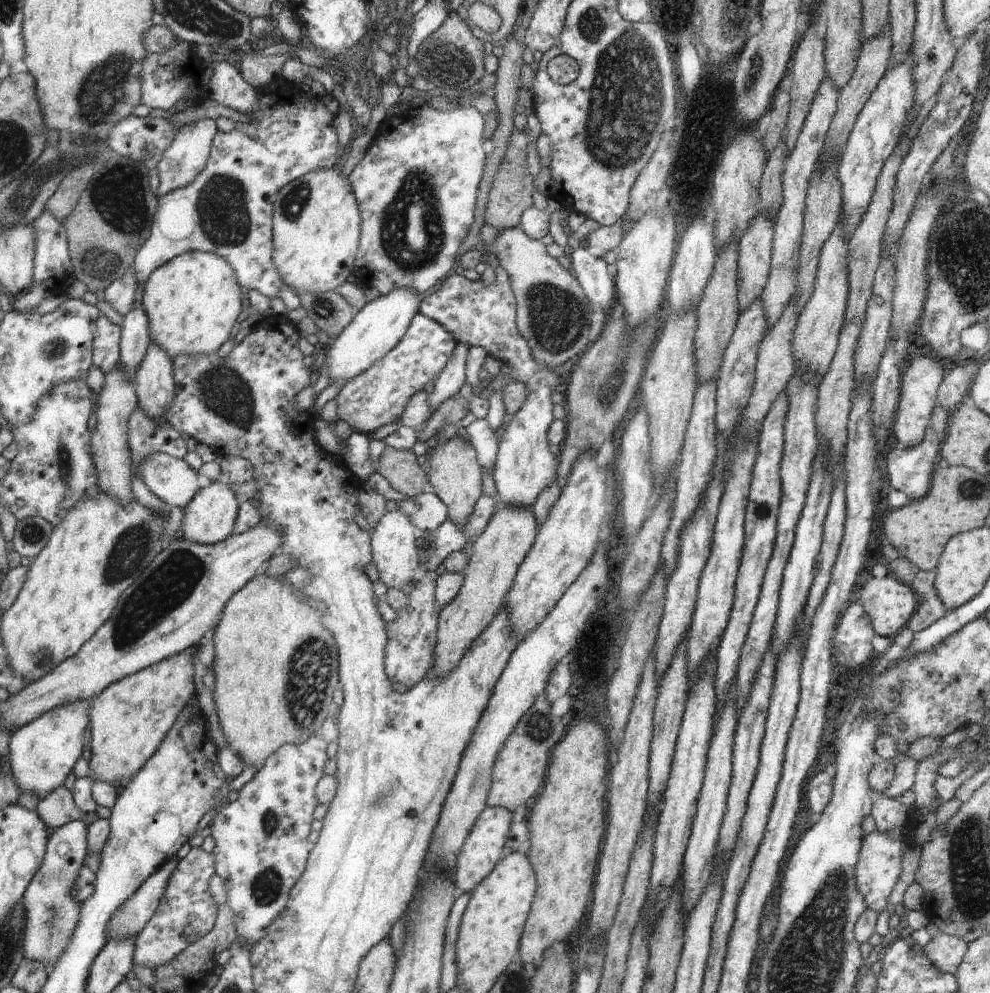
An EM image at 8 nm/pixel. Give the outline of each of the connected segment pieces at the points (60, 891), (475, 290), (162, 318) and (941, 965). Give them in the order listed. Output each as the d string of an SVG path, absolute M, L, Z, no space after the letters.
M84 820L72 821L57 828L48 839L40 868L23 894L20 903L25 918L22 954L24 959L42 963L47 974L52 972L54 965L71 943L72 933L78 924L82 902L73 899L73 890L88 852L87 826Z
M500 266L496 267L496 282L490 287L484 286L482 281L471 281L463 275L449 274L440 285L432 292L424 295L419 304L419 313L425 317L435 320L442 325L446 332L449 332L456 342L469 344L470 347L482 347L487 354L494 356L500 362L510 365L512 372L509 374L518 382L526 385L528 394L522 408L513 414L512 420L500 431L499 452L497 462L493 470L493 478L497 490L498 504L531 506L540 496L540 492L555 481L557 475L558 458L550 452L550 444L547 439L548 427L552 424L554 403L550 399L552 392L562 390L560 388L560 377L554 372L554 367L547 367L536 362L531 355L531 350L526 340L518 332L516 326L517 304L514 291L511 289L511 282L507 272Z
M204 251L181 254L154 270L146 281L141 305L149 320L149 335L154 343L174 360L178 355L209 355L226 342L232 326L243 317L242 288L234 269L221 256Z
M937 933L923 946L924 956L942 973L954 975L958 970L968 945L961 938L946 933Z

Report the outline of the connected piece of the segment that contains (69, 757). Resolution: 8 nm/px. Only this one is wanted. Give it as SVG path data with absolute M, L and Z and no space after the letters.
M84 701L66 703L40 715L35 721L19 728L11 734L9 740L9 763L11 776L21 792L30 792L39 800L46 798L54 789L64 786L64 781L73 770L76 760L82 757L84 750L84 730L89 726L89 713L84 710Z

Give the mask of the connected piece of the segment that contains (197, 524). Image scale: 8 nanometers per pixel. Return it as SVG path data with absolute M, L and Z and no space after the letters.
M226 479L213 482L208 488L200 489L188 506L184 508L179 535L199 545L215 545L233 535L239 502L228 486Z

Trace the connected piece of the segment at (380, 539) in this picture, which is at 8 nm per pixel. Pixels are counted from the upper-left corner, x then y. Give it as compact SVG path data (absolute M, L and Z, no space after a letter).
M400 510L387 512L374 528L371 535L371 553L378 571L379 579L386 588L402 590L406 584L414 582L421 567L418 559L418 544L416 544L417 528Z

